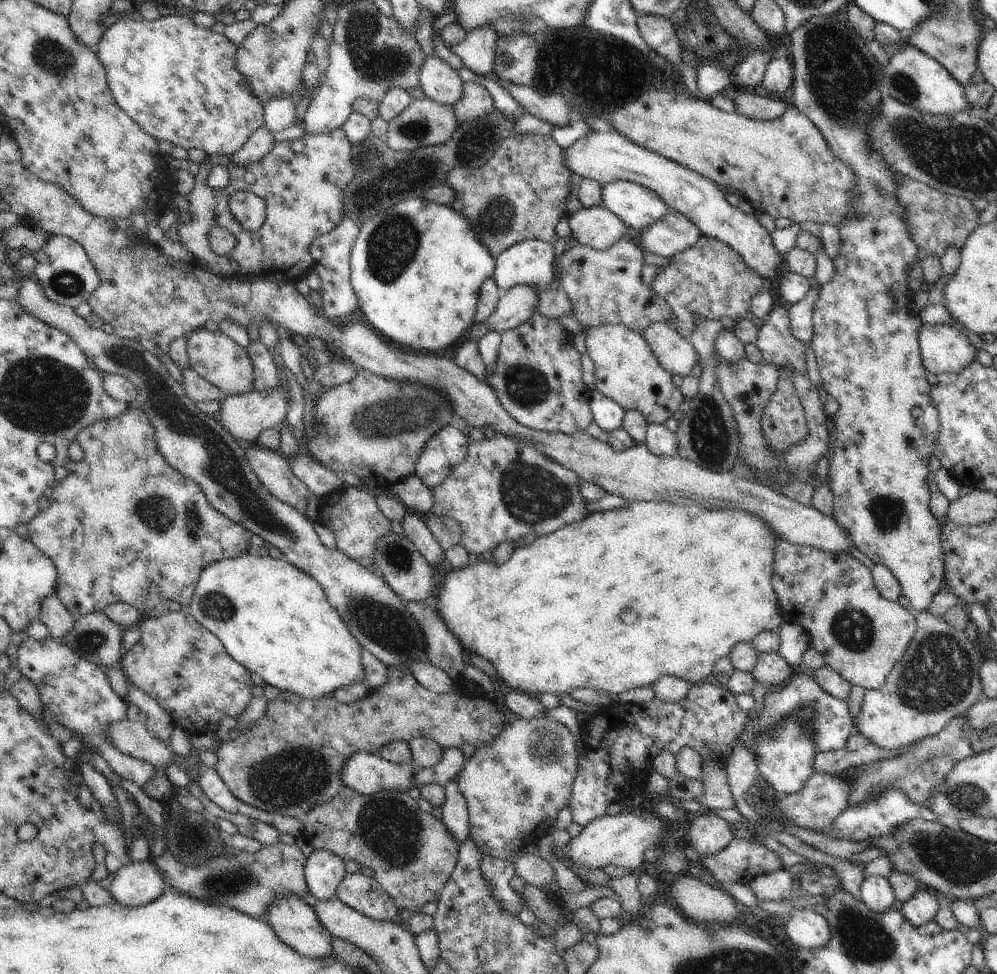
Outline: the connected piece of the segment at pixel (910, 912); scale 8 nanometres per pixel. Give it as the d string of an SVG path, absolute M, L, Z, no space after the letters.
M919 886L909 900L900 906L904 918L914 926L925 925L940 910L938 898L924 886Z

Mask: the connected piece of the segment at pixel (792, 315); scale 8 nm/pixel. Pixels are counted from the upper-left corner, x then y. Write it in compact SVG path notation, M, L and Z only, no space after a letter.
M816 281L810 286L808 294L787 310L792 334L808 346L811 346L813 337L813 306L818 300L821 286Z

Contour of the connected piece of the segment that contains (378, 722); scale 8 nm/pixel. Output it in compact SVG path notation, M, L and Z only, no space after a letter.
M407 664L388 665L386 682L354 702L341 703L331 694L305 699L299 694L282 691L267 704L264 718L241 731L235 740L226 740L219 746L215 752L218 761L213 768L228 790L247 805L302 821L313 808L330 802L346 788L342 780L343 766L354 753L367 751L378 754L384 745L392 741L409 742L417 736L433 738L444 749L460 748L465 742L478 748L498 736L506 726L503 719L504 713L499 713L488 697L460 696L455 690L434 693L414 679Z

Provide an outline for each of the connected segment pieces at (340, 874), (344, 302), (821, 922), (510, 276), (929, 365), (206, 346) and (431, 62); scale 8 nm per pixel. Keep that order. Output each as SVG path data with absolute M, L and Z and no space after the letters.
M328 849L315 850L307 857L305 879L318 901L334 898L339 882L347 874L345 864L342 857Z
M344 217L342 222L324 236L318 237L311 245L310 252L315 260L312 268L319 274L323 290L323 314L330 319L346 317L359 308L356 293L351 285L351 250L360 232L359 227L350 217Z
M813 908L796 909L786 920L786 934L800 949L821 947L831 937L828 921Z
M526 239L507 248L495 260L493 277L501 292L516 285L546 288L555 266L553 242Z
M923 324L918 331L918 342L924 368L936 376L958 374L977 361L980 352L968 337L949 324Z
M202 327L195 330L187 339L189 367L193 368L210 384L217 386L227 396L248 394L254 390L255 368L247 348L240 346L226 333L213 333Z
M430 55L418 72L418 84L430 100L453 106L462 96L465 86L458 74L459 71L447 62L440 60L438 56Z

